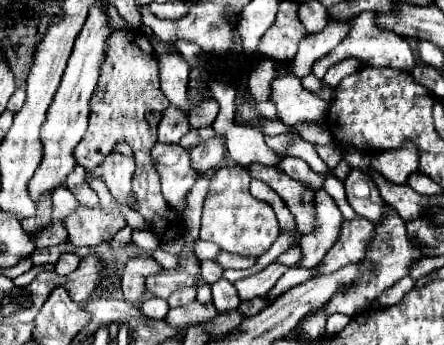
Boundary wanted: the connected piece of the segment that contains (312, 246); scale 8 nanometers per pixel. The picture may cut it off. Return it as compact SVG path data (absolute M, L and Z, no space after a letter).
M326 191L316 193L316 231L302 235L300 249L302 249L302 269L317 266L334 245L340 233L342 215L336 207L334 199Z

